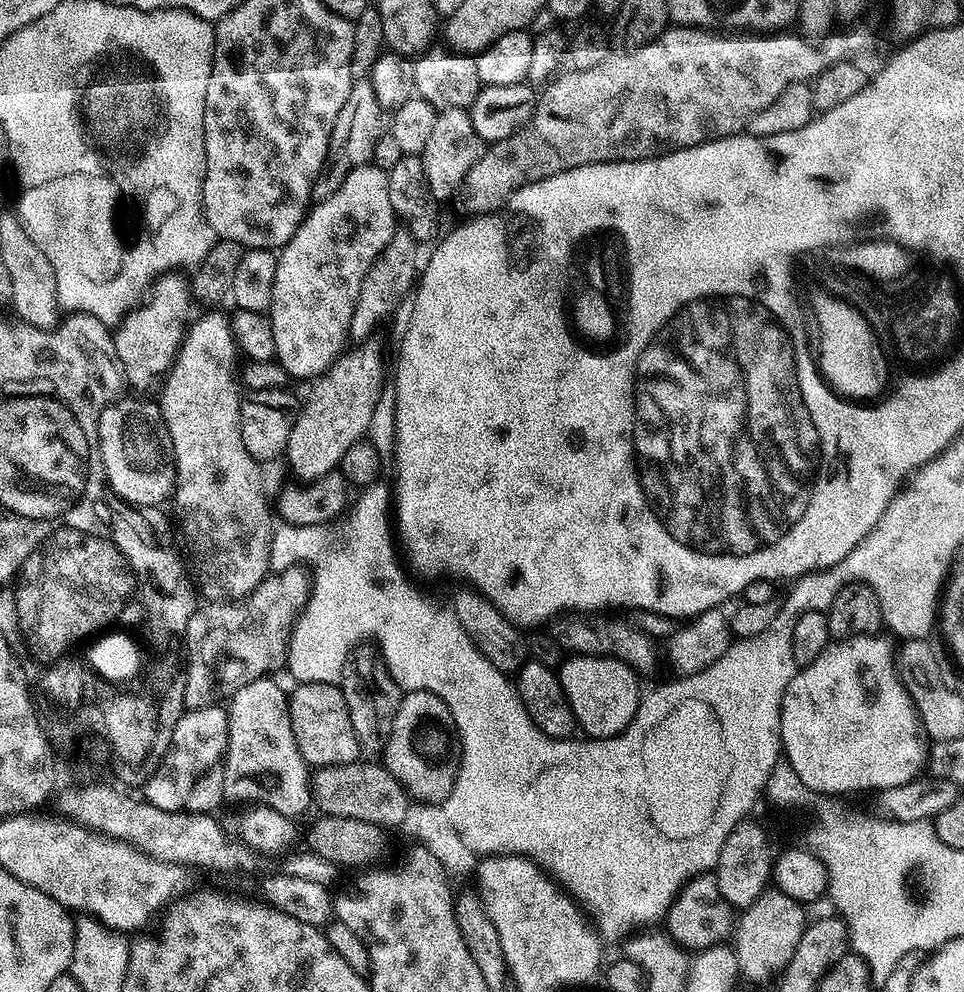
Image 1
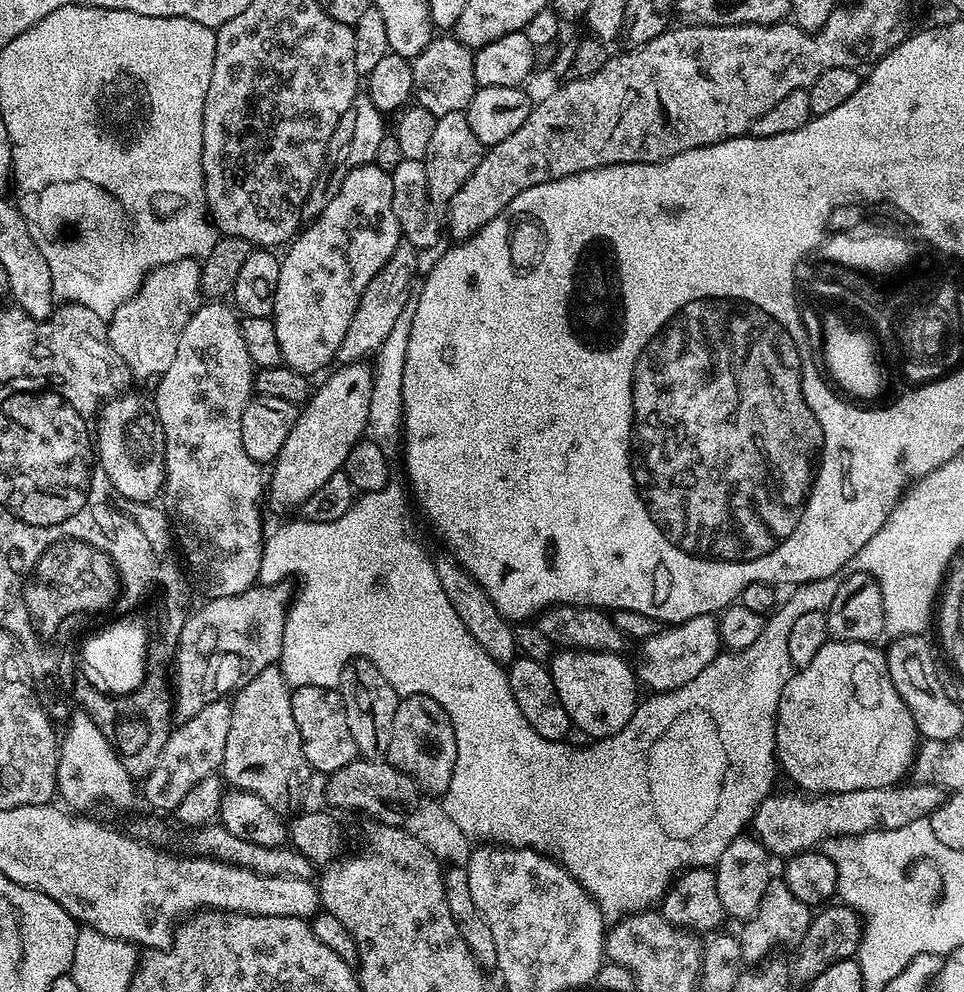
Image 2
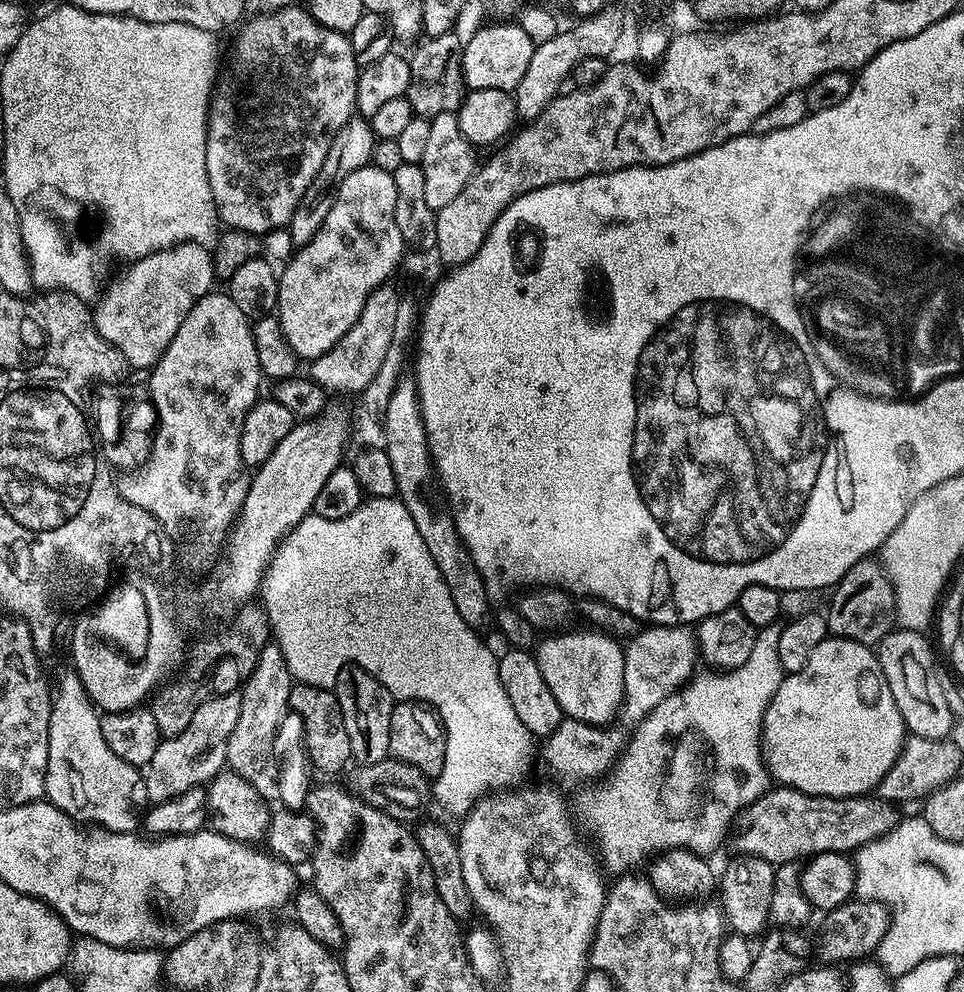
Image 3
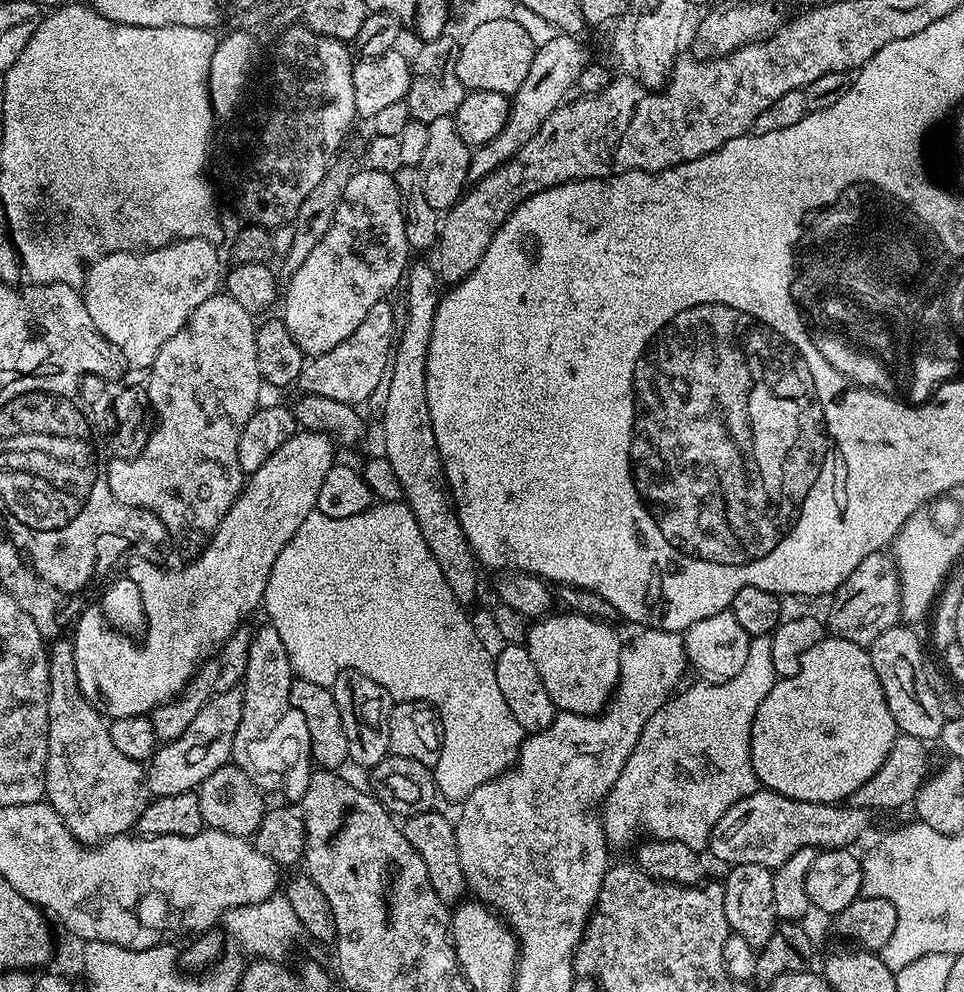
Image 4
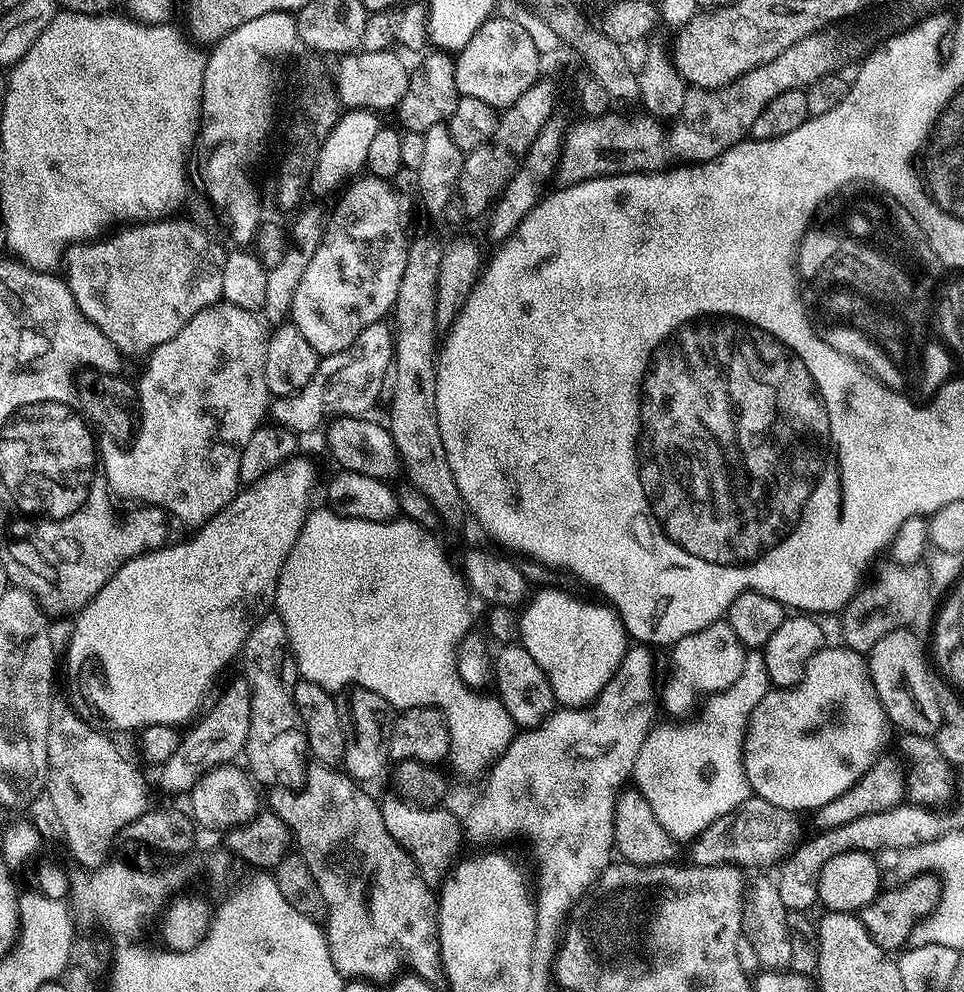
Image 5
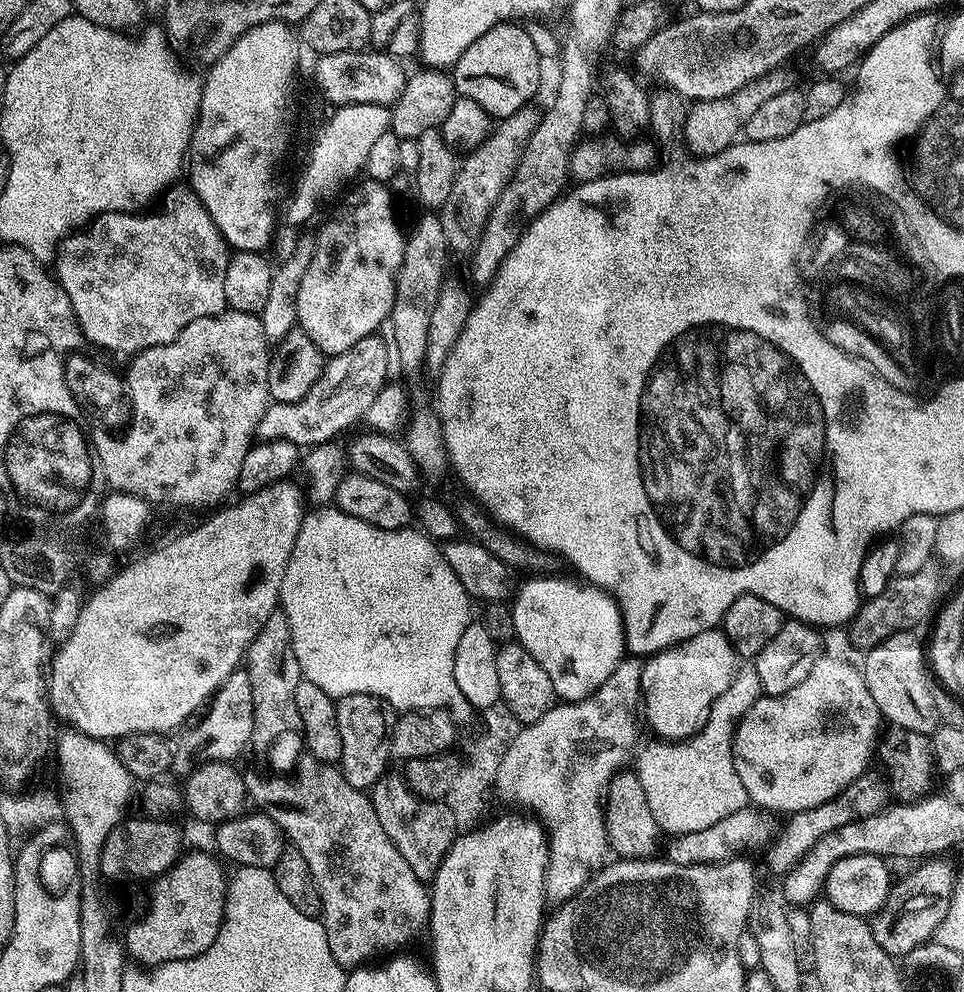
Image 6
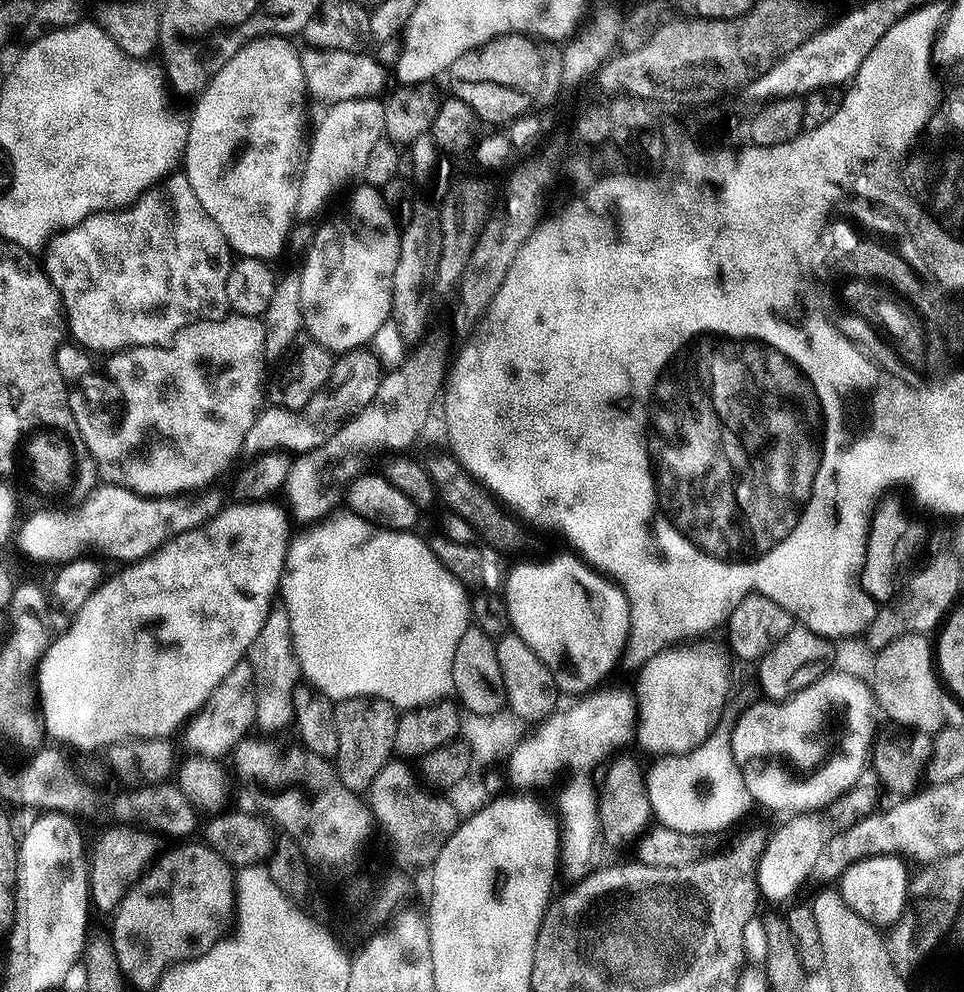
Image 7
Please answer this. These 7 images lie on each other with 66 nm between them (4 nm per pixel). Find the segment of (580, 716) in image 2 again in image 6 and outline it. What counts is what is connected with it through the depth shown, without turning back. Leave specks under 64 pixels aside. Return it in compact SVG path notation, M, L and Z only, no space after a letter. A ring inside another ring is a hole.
M536 578L525 579L528 581L521 588L519 585L510 604L516 640L546 670L561 701L584 700L625 659L626 639L620 608L604 589L584 582L532 579Z

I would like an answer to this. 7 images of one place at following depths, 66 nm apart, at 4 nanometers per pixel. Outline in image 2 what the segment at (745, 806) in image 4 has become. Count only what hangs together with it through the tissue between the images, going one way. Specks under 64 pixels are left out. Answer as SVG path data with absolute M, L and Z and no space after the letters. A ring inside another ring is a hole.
M901 782L890 788L812 794L807 798L776 795L770 794L757 806L750 828L760 845L773 857L787 858L823 845L833 834L859 834L875 832L877 828L910 826L910 822L931 817L946 792L933 784Z

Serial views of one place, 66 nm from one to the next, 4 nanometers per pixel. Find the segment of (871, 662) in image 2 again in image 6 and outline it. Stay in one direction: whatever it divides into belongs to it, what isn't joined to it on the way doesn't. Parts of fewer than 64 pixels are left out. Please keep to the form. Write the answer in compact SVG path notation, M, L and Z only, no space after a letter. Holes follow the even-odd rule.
M821 655L814 662L814 670L794 690L786 690L781 696L760 695L737 723L732 755L736 757L738 778L746 786L749 801L773 814L791 814L834 798L869 767L868 759L871 756L873 759L882 732L880 724L882 717L866 686L863 671L840 656Z

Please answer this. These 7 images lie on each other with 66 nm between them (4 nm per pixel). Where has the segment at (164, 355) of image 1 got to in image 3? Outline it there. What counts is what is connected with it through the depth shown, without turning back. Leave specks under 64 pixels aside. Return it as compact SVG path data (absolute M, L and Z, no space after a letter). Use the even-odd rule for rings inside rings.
M175 244L172 248L163 248L161 252L150 254L146 258L131 263L129 268L112 289L105 291L94 308L94 319L98 334L124 355L125 361L136 368L151 369L162 358L170 346L178 326L190 314L196 301L213 291L216 271L212 265L212 254L201 244Z

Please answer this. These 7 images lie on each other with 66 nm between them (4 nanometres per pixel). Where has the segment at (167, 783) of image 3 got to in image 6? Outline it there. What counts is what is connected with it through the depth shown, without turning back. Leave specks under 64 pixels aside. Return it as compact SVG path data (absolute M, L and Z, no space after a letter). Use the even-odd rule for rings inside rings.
M247 671L231 672L216 689L206 711L196 722L196 729L174 748L171 771L177 772L180 778L187 777L205 762L235 761L237 759L235 756L243 748L247 749L251 745L254 730L254 690L250 686Z

